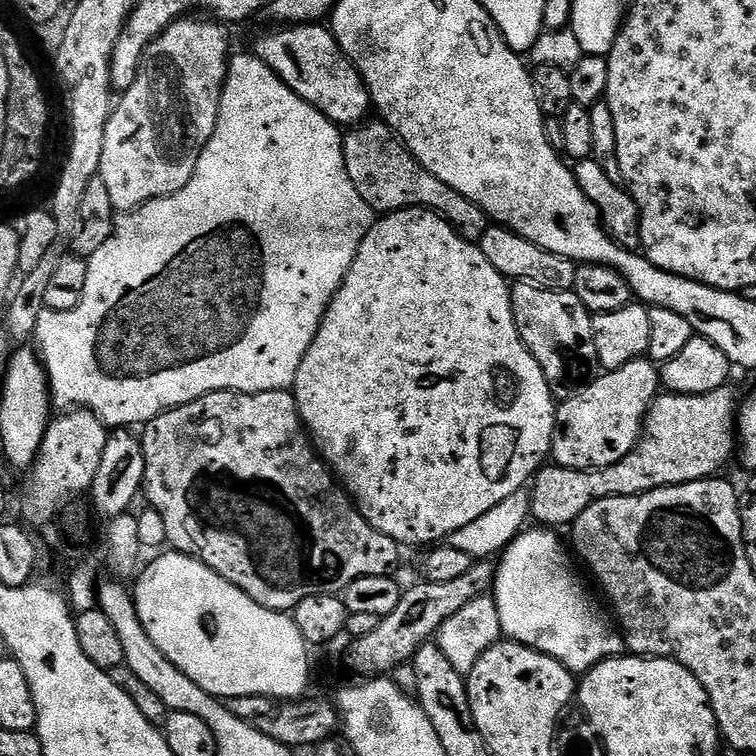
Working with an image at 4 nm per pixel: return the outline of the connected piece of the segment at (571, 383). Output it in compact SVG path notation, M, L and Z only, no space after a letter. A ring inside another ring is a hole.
M527 282L513 283L511 290L514 322L518 326L518 334L530 350L530 354L534 354L538 366L542 366L548 383L556 390L560 388L579 390L588 387L596 379L601 367L598 362L598 346L594 346L593 313L588 311L582 298L578 298L575 291L557 292L555 288L545 288L539 284Z

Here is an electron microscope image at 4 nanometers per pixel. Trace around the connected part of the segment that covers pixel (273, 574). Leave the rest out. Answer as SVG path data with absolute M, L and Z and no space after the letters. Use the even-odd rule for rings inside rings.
M291 391L283 392L211 392L189 404L171 408L161 416L156 416L143 425L142 443L144 446L144 487L143 495L148 495L147 503L158 514L162 514L162 523L166 526L168 544L177 552L185 552L200 560L210 570L222 574L226 582L238 586L258 606L266 606L275 612L291 613L292 609L302 602L302 598L310 598L318 594L335 596L344 593L350 582L358 582L358 578L371 576L392 576L400 564L402 545L394 538L374 530L366 518L356 508L351 496L344 491L335 475L318 455L296 409L296 398Z

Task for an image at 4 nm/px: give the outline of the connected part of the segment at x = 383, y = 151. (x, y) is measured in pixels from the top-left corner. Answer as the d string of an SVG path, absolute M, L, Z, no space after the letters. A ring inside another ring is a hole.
M383 122L365 123L351 129L344 136L344 157L350 182L371 206L373 213L387 214L401 212L407 208L425 208L428 212L441 216L466 242L479 244L482 234L490 226L484 212L474 202L470 202L458 190L446 186L430 170L420 165L409 152L399 136Z

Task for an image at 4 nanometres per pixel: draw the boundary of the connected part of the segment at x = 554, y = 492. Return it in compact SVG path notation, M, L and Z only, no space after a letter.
M726 383L710 394L678 394L665 391L657 395L644 418L644 426L636 449L626 458L603 470L579 472L576 468L545 466L536 473L530 484L532 511L530 513L537 525L547 526L552 530L571 524L594 502L607 496L641 496L643 492L653 492L659 488L669 488L679 484L689 484L695 480L706 480L717 475L716 472L728 459L733 459L734 449L738 444L738 399L731 383Z

